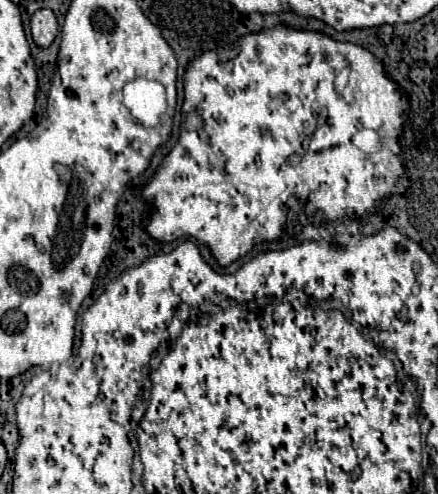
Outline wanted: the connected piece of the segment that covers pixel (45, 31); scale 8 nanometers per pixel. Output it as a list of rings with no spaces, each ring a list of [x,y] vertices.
[[[41,9],[33,15],[31,19],[31,35],[35,45],[39,47],[49,47],[53,39],[57,37],[57,19],[51,9]]]

